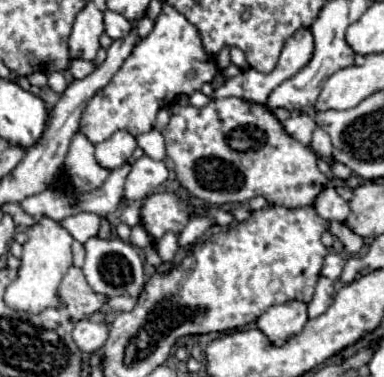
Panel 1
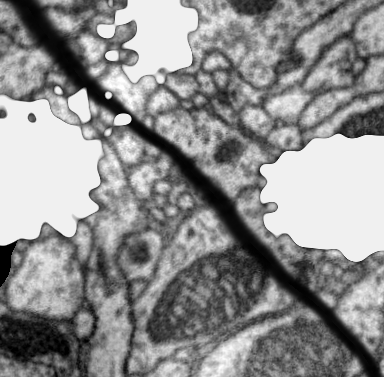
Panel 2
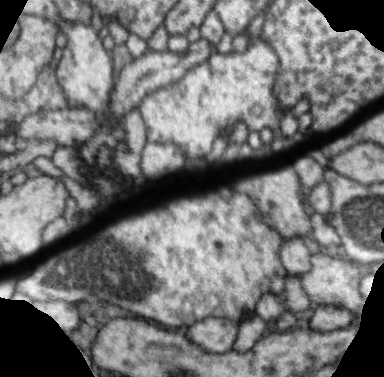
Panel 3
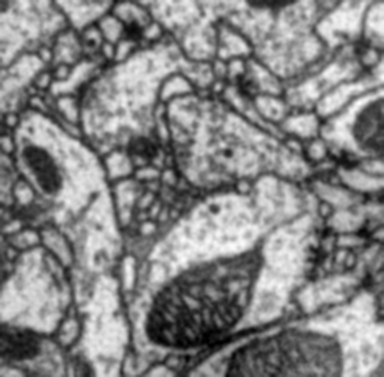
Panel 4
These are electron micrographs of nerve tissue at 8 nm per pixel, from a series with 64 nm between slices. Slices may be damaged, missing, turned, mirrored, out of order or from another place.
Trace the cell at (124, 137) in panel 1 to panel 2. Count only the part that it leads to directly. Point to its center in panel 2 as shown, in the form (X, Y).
(129, 145)

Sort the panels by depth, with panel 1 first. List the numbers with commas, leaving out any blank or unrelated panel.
1, 3, 2, 4

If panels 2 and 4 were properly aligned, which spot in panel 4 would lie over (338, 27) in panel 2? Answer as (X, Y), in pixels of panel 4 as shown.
(346, 20)

